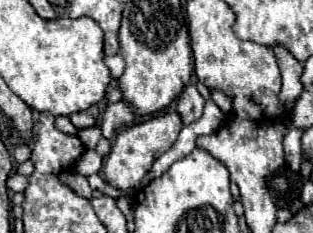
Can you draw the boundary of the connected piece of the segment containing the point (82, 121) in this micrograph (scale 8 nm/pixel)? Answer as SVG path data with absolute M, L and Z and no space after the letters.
M92 105L90 109L80 111L80 113L72 115L72 117L70 117L70 121L72 121L72 125L74 125L76 129L88 129L88 127L94 127L94 125L98 123L98 117L100 117L98 107L96 107L96 105Z

